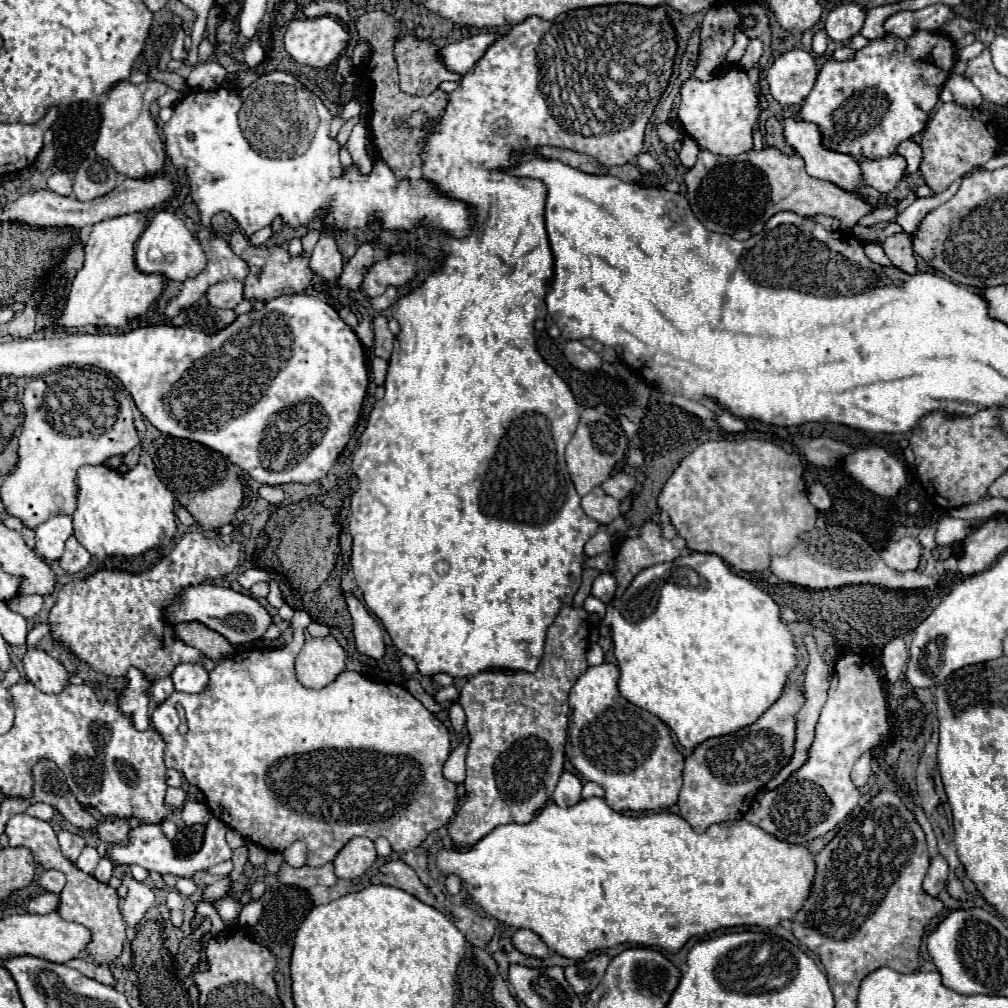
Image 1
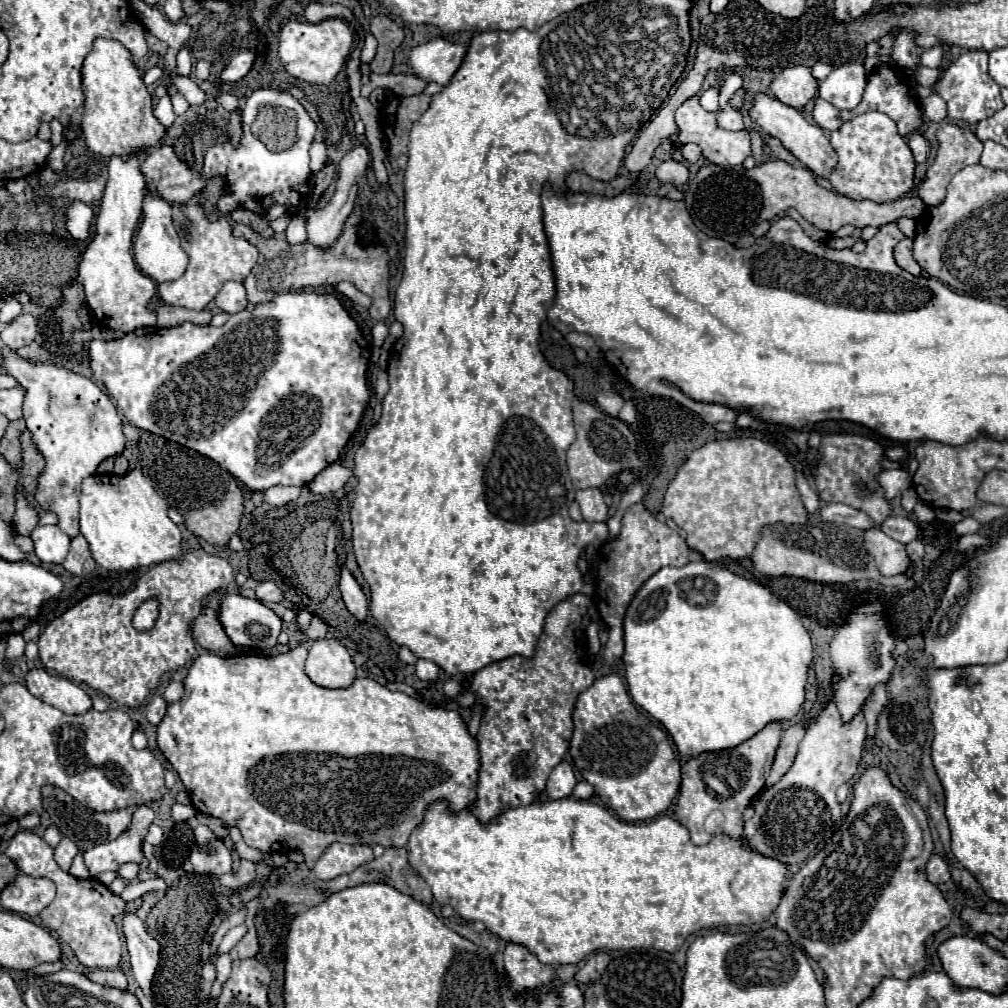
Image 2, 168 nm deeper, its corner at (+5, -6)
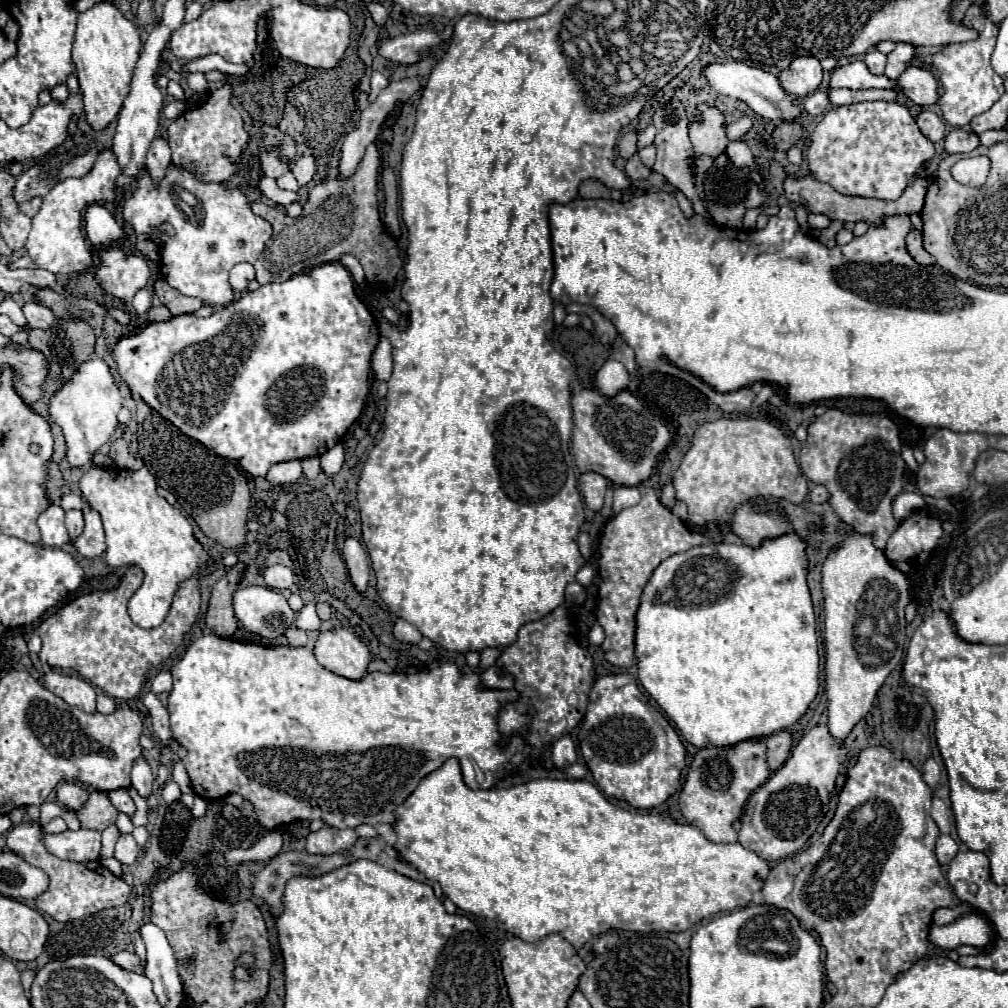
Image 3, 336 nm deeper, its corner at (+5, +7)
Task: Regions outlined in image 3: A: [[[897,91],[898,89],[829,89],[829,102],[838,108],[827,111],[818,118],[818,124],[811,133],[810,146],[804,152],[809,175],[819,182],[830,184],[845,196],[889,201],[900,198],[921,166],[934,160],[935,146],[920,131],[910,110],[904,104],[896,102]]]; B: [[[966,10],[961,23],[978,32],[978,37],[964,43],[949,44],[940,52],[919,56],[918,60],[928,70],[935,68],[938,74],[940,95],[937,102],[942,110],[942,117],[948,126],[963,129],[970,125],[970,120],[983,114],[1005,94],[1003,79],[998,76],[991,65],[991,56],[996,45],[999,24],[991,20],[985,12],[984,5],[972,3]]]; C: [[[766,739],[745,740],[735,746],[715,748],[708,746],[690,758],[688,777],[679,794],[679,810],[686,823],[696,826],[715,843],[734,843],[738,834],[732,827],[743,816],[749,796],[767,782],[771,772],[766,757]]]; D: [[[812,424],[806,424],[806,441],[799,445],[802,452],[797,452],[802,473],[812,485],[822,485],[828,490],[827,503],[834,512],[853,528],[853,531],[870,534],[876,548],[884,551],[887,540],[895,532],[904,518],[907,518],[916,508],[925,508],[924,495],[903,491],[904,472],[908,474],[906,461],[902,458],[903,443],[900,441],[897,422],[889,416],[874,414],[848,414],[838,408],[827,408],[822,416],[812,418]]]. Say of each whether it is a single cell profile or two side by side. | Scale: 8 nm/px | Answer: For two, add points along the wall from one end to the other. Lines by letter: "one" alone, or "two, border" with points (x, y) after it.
A: two, border (895, 101), (881, 99), (865, 100), (838, 107)
B: one
C: one
D: two, border (903, 491), (891, 503), (892, 515), (898, 523)

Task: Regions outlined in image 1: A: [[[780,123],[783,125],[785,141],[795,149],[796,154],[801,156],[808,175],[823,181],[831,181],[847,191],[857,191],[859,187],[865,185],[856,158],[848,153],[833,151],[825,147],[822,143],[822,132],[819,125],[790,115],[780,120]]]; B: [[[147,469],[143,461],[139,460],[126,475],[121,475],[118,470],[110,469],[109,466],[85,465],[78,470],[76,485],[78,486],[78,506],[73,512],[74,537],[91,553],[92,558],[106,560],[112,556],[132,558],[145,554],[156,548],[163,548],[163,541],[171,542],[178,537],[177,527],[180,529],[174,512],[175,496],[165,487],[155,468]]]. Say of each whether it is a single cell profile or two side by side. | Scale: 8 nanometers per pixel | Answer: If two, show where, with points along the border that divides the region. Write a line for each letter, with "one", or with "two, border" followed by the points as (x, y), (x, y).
A: one
B: one

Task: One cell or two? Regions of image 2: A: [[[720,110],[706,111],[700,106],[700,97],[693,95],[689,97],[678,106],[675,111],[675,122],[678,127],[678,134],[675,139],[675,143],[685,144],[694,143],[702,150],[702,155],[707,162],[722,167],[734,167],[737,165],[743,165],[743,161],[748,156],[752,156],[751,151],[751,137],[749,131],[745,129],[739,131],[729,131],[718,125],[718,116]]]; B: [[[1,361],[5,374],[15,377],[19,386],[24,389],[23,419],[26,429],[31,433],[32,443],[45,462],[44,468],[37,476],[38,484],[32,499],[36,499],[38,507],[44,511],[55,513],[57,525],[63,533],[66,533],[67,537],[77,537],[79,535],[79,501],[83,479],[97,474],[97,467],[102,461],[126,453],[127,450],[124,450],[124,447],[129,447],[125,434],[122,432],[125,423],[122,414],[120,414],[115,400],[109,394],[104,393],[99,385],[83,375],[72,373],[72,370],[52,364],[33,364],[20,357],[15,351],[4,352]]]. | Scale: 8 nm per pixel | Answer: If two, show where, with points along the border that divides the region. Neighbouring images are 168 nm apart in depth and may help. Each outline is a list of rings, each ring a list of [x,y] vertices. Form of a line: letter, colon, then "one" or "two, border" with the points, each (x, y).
A: one
B: one

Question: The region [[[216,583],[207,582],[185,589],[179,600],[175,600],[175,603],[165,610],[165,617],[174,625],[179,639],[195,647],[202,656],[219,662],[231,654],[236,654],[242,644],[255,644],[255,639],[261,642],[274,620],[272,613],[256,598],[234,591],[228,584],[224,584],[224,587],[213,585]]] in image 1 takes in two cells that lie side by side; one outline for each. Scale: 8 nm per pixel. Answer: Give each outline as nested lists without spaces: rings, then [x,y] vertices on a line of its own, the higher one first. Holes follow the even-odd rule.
[[[207,582],[185,589],[179,600],[175,600],[175,603],[165,610],[167,621],[172,625],[181,621],[199,621],[206,627],[221,633],[237,648],[249,642],[255,644],[255,639],[261,642],[269,626],[274,623],[272,613],[251,595],[234,591],[228,584],[224,584],[224,587],[213,585],[216,583]]]
[[[181,621],[174,625],[174,630],[179,639],[215,662],[236,654],[238,650],[237,646],[229,643],[221,633],[199,621]]]

